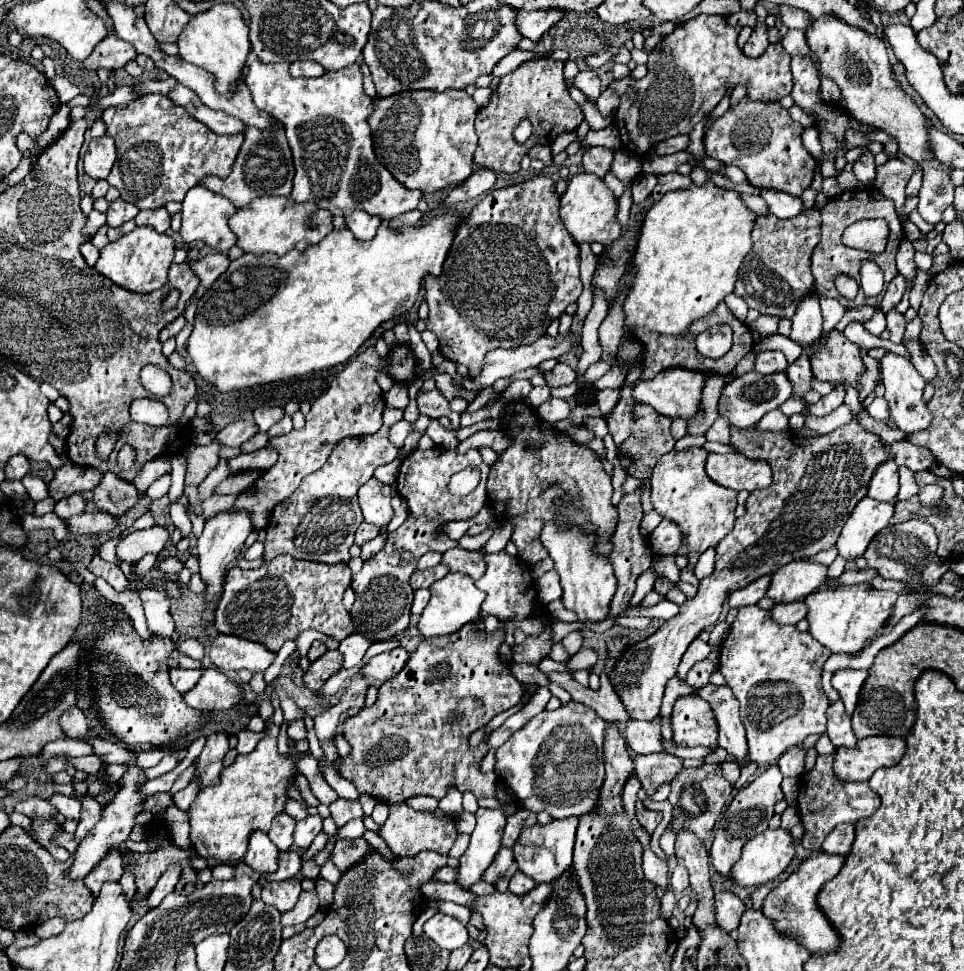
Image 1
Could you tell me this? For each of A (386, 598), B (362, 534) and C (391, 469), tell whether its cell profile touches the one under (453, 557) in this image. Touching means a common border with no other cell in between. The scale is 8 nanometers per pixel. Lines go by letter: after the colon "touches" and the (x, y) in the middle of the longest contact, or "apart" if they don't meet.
A: touches (449, 549)
B: apart
C: apart

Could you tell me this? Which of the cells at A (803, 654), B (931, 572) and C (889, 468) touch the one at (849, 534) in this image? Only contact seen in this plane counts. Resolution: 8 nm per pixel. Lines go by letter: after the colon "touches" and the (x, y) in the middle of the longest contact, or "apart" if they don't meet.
A: apart
B: touches (873, 537)
C: touches (878, 500)

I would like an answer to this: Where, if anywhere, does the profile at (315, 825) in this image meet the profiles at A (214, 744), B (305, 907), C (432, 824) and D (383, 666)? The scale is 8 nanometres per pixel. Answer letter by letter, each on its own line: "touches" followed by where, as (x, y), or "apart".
A: apart
B: apart
C: apart
D: apart

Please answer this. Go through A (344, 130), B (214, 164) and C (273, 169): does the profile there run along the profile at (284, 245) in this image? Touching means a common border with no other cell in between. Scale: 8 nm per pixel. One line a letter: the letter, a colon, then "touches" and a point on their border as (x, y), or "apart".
A: touches (313, 202)
B: apart
C: touches (262, 196)

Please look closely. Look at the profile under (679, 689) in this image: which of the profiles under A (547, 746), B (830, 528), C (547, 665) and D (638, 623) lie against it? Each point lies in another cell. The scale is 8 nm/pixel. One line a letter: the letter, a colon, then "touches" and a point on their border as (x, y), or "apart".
A: apart
B: touches (663, 693)
C: apart
D: apart

